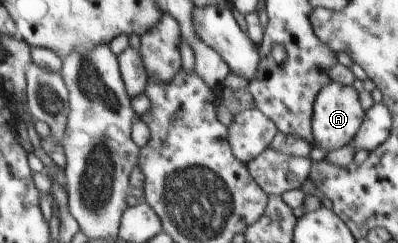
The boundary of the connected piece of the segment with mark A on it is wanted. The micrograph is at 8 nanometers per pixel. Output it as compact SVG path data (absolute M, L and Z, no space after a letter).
M331 81L316 97L313 112L310 113L310 127L314 135L314 146L317 155L340 149L352 142L358 134L364 120L364 111L360 105L359 93L353 86L342 85Z

